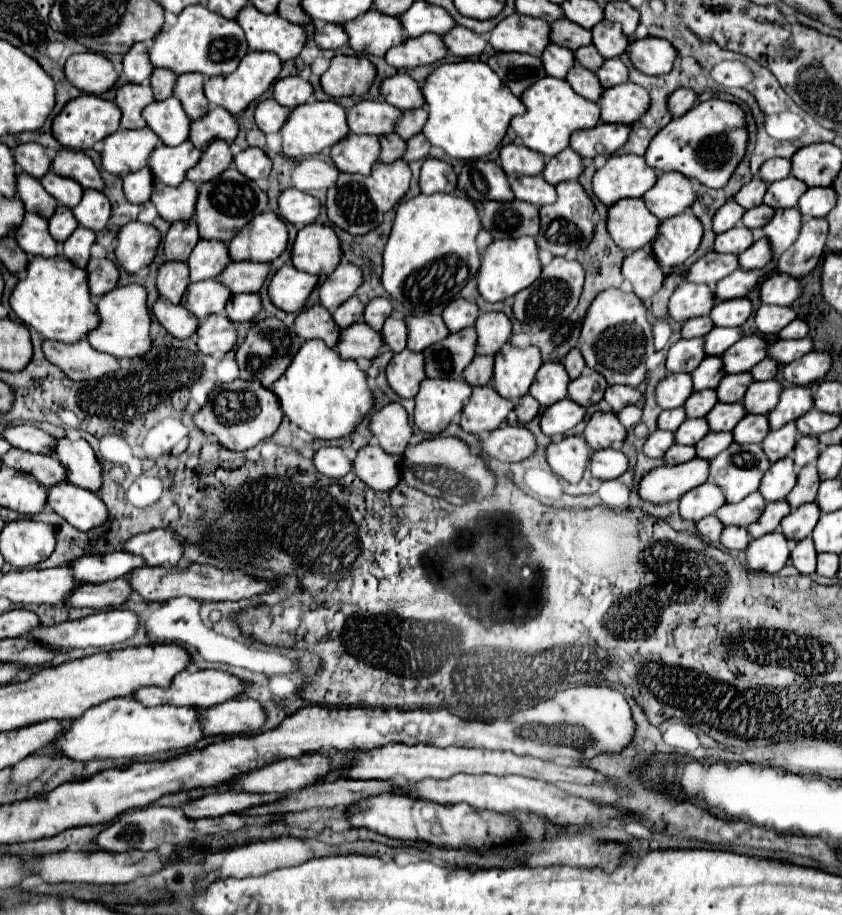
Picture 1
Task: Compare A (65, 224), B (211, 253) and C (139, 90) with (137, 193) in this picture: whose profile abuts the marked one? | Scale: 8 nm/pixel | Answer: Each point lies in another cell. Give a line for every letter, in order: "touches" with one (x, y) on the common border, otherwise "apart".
A: apart
B: apart
C: apart

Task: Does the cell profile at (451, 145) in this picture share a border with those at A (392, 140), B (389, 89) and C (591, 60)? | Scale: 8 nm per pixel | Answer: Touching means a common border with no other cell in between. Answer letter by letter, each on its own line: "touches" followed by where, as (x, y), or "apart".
A: apart
B: touches (422, 97)
C: apart

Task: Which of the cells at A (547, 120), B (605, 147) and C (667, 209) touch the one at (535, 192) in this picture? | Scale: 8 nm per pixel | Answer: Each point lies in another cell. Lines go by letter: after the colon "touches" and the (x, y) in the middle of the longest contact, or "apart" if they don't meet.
A: apart
B: apart
C: apart

